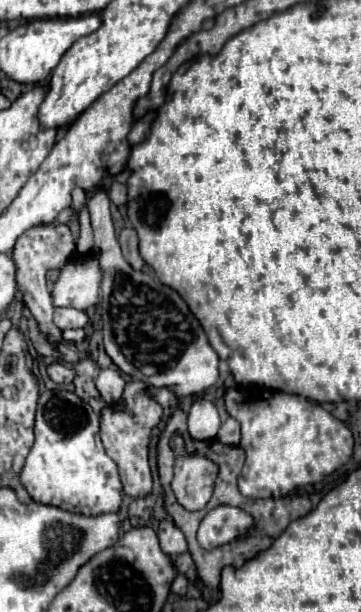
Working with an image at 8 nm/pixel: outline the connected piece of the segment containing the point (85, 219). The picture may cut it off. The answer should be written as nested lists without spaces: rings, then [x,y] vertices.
[[[86,202],[80,210],[80,236],[78,236],[78,242],[76,242],[76,248],[78,248],[78,254],[84,256],[92,250],[94,246],[94,238],[92,238],[92,226],[90,226],[90,214],[88,214],[88,208],[86,208]]]

